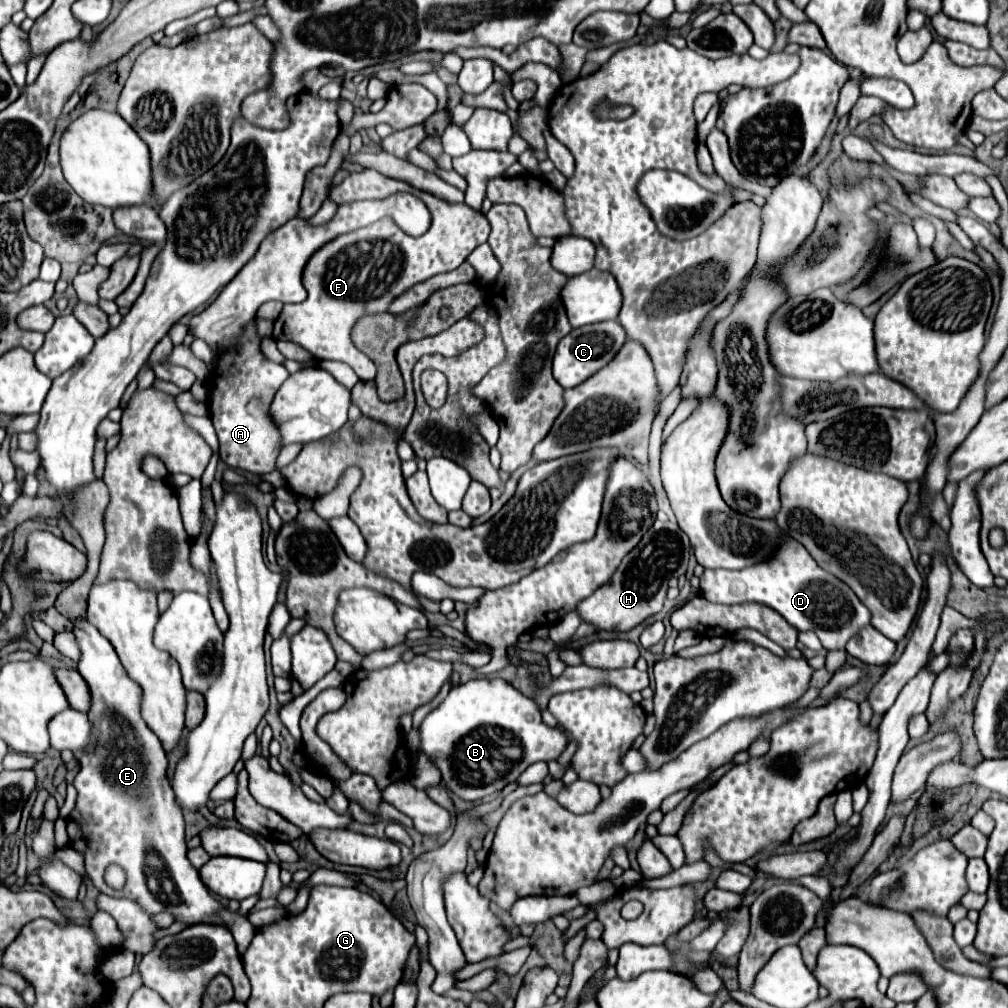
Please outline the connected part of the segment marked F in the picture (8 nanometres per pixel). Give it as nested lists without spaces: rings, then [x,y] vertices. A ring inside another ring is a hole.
[[[416,189],[416,195],[432,213],[432,227],[422,237],[410,237],[392,219],[382,219],[352,233],[328,241],[324,249],[312,255],[304,267],[304,289],[308,297],[302,303],[288,303],[274,321],[272,339],[286,339],[308,349],[316,359],[332,359],[348,363],[360,381],[372,381],[374,363],[354,347],[350,331],[366,313],[386,311],[388,305],[412,285],[432,275],[456,269],[490,233],[488,219],[470,209],[466,203],[450,203],[428,191]]]

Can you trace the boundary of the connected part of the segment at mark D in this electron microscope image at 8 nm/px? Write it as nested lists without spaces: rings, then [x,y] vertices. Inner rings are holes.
[[[784,533],[788,541],[780,545],[780,549],[774,553],[772,559],[752,565],[748,569],[740,571],[728,571],[728,569],[706,569],[700,577],[700,595],[712,603],[722,603],[722,605],[734,605],[734,603],[746,603],[746,601],[756,601],[762,605],[768,605],[776,609],[790,625],[794,625],[798,631],[816,631],[818,639],[822,641],[824,649],[844,649],[846,641],[858,633],[864,625],[870,623],[870,613],[868,609],[860,603],[860,599],[854,595],[850,587],[846,587],[838,577],[832,573],[824,571],[822,567],[816,565],[812,555],[804,549],[804,545],[796,543],[788,533]]]

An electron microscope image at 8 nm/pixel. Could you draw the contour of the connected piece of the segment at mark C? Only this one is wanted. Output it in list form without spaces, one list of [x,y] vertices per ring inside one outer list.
[[[604,321],[604,323],[572,329],[564,339],[560,339],[560,343],[556,347],[554,365],[552,365],[554,379],[564,389],[580,385],[590,375],[594,375],[598,369],[608,365],[614,359],[614,355],[620,351],[620,347],[624,345],[624,341],[626,341],[626,333],[618,321]]]

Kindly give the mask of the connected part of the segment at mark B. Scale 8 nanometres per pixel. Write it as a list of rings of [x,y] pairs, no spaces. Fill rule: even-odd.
[[[498,677],[472,679],[450,689],[440,707],[420,725],[422,751],[442,771],[444,785],[458,797],[474,801],[502,791],[536,761],[556,761],[568,745],[560,727],[548,727],[536,703]]]

